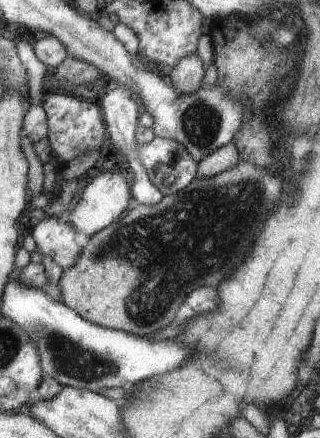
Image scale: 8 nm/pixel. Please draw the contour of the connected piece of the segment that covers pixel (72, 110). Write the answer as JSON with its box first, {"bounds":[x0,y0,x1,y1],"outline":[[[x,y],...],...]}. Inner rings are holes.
{"bounds":[42,91,105,162],"outline":[[[52,91],[46,93],[42,104],[45,107],[48,116],[48,140],[51,148],[51,155],[61,162],[69,162],[75,156],[81,156],[89,150],[99,148],[103,134],[105,134],[105,125],[101,118],[101,111],[97,104],[77,100],[75,95],[64,91]]]}

